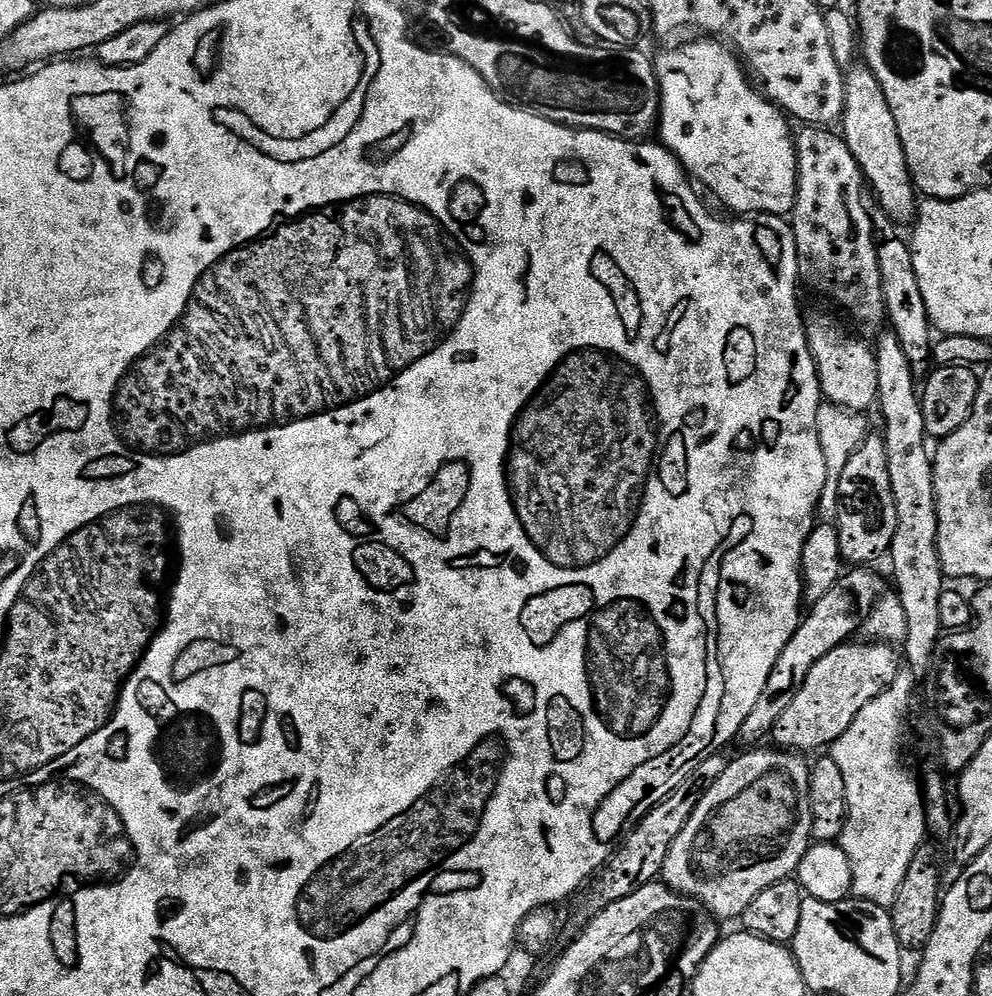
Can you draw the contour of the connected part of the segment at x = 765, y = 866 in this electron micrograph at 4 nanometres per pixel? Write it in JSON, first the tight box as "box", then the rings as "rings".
{"box":[662,746,812,921],"rings":[[[756,746],[751,750],[744,750],[744,753],[737,760],[733,759],[729,762],[726,766],[726,774],[722,774],[722,778],[718,778],[718,782],[714,782],[714,786],[710,786],[710,790],[706,790],[706,798],[702,798],[702,802],[698,802],[698,810],[694,810],[694,814],[690,814],[690,822],[686,822],[682,834],[678,834],[678,838],[674,838],[674,846],[670,846],[670,854],[666,854],[666,862],[662,873],[663,883],[673,888],[674,891],[698,901],[701,906],[707,908],[713,916],[721,921],[732,920],[735,916],[736,919],[743,917],[746,906],[750,906],[750,902],[754,902],[754,898],[758,894],[762,894],[762,890],[766,890],[766,886],[774,886],[774,882],[789,879],[795,873],[797,866],[802,862],[802,858],[810,846],[812,815],[810,814],[809,761],[803,755],[791,750],[777,750],[772,746],[764,747]]]}

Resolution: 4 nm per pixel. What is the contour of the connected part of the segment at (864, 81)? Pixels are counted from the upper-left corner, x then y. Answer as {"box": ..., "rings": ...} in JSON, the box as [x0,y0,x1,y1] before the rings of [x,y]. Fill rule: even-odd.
{"box":[842,62,918,225],"rings":[[[856,62],[845,71],[844,89],[842,135],[846,146],[850,146],[850,154],[854,154],[854,162],[858,162],[871,195],[872,192],[876,195],[878,207],[886,210],[897,225],[911,225],[918,215],[918,193],[906,162],[906,150],[902,150],[902,138],[898,138],[898,125],[894,123],[894,114],[890,114],[890,102],[886,102],[886,94],[882,94],[882,85],[867,63]]]}

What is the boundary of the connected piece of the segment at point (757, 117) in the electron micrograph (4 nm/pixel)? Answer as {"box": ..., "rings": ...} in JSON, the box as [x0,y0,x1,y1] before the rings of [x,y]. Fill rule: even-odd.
{"box":[655,38,796,217],"rings":[[[696,38],[693,44],[681,43],[679,46],[668,46],[665,52],[655,53],[656,81],[660,87],[660,115],[658,117],[659,143],[676,155],[676,160],[697,185],[705,184],[722,203],[733,208],[736,214],[767,214],[769,216],[787,217],[796,205],[796,142],[794,128],[791,128],[789,117],[777,105],[773,104],[763,92],[759,91],[750,79],[741,59],[727,43],[716,38]]]}

